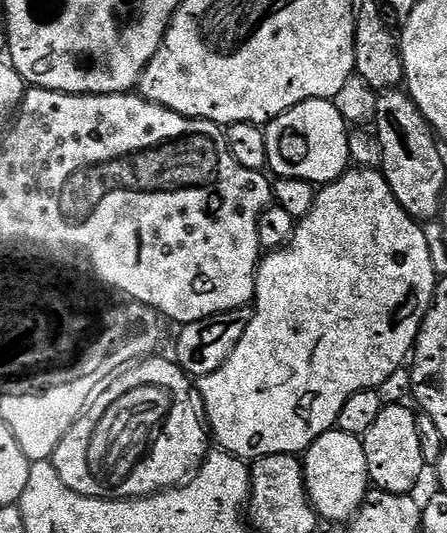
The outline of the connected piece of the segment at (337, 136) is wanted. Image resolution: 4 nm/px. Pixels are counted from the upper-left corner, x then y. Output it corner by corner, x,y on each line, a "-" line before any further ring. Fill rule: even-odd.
328,98
307,100
277,118
272,118
264,127
267,140
268,169
274,170
277,178
298,178
314,184
333,182
340,174
350,169
348,150
350,127
339,116
339,108

